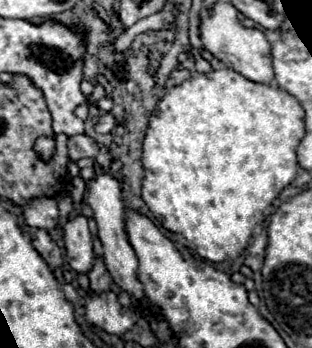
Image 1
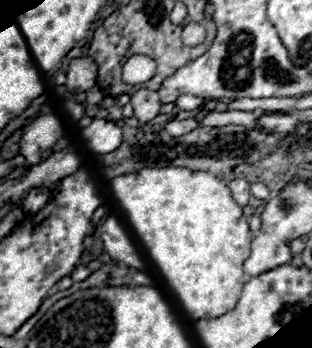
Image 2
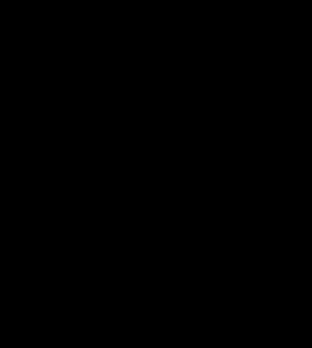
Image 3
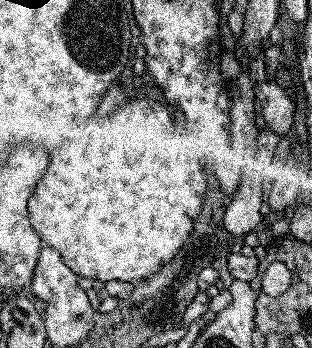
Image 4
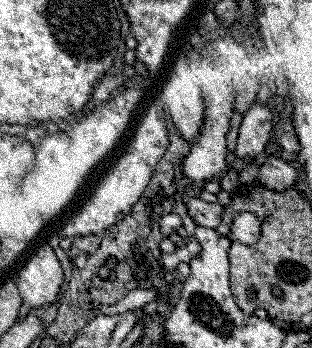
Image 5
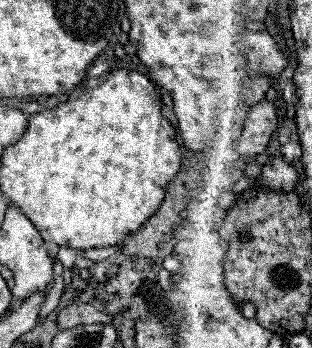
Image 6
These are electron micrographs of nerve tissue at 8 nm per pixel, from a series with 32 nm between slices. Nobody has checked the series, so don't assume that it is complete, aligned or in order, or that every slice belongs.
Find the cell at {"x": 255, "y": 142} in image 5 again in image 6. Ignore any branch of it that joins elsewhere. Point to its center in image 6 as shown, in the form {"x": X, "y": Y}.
{"x": 263, "y": 119}

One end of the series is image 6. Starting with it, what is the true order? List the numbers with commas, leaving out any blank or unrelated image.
6, 1, 5, 4, 2

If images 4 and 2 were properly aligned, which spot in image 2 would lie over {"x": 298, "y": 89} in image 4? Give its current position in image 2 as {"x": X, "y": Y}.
{"x": 6, "y": 133}

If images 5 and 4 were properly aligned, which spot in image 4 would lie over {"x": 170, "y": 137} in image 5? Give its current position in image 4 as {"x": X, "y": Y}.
{"x": 210, "y": 187}

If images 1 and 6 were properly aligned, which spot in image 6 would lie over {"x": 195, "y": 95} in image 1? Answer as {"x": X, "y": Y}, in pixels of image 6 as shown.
{"x": 86, "y": 231}

